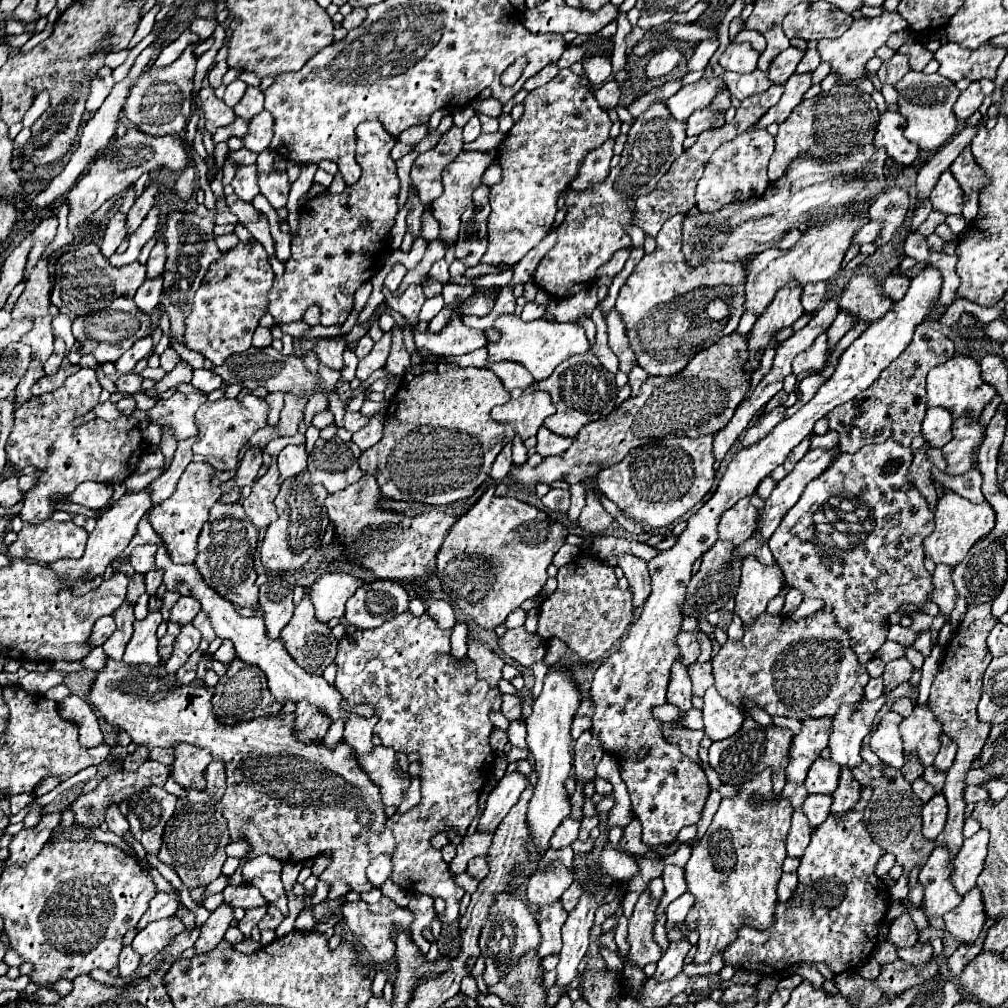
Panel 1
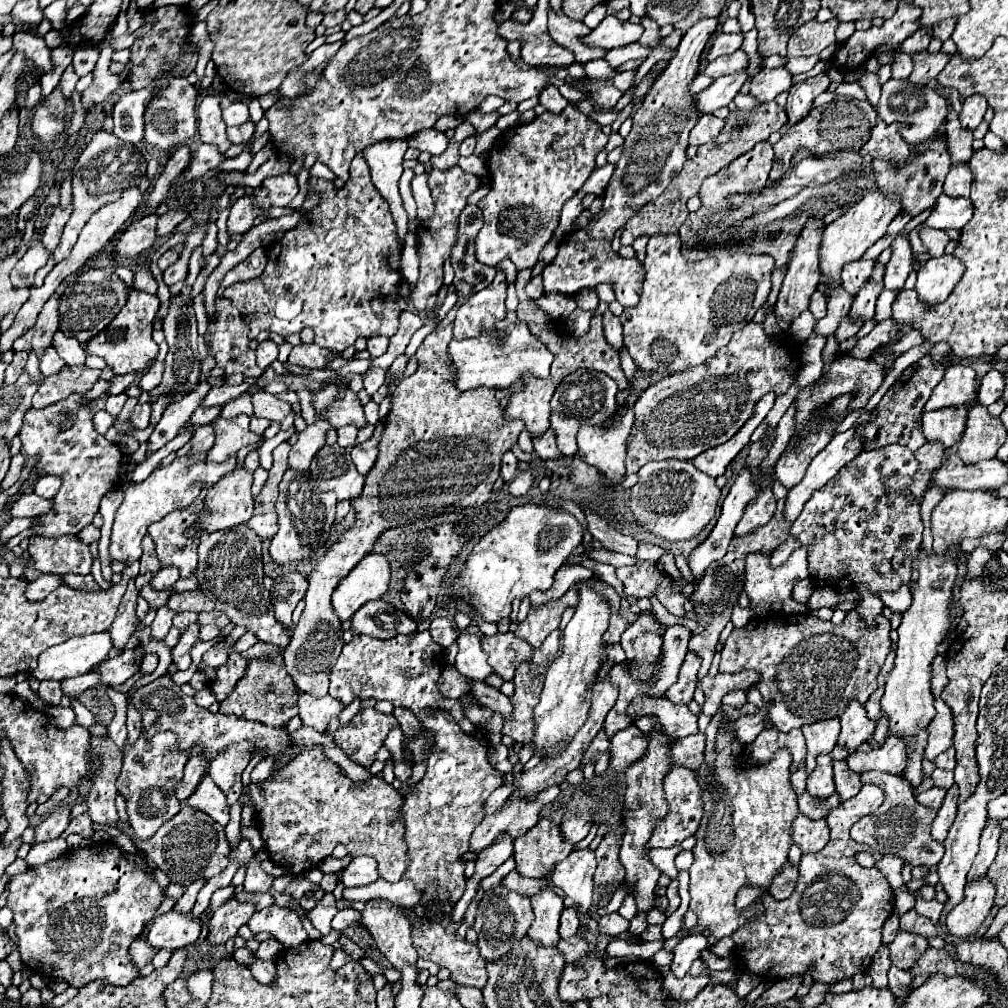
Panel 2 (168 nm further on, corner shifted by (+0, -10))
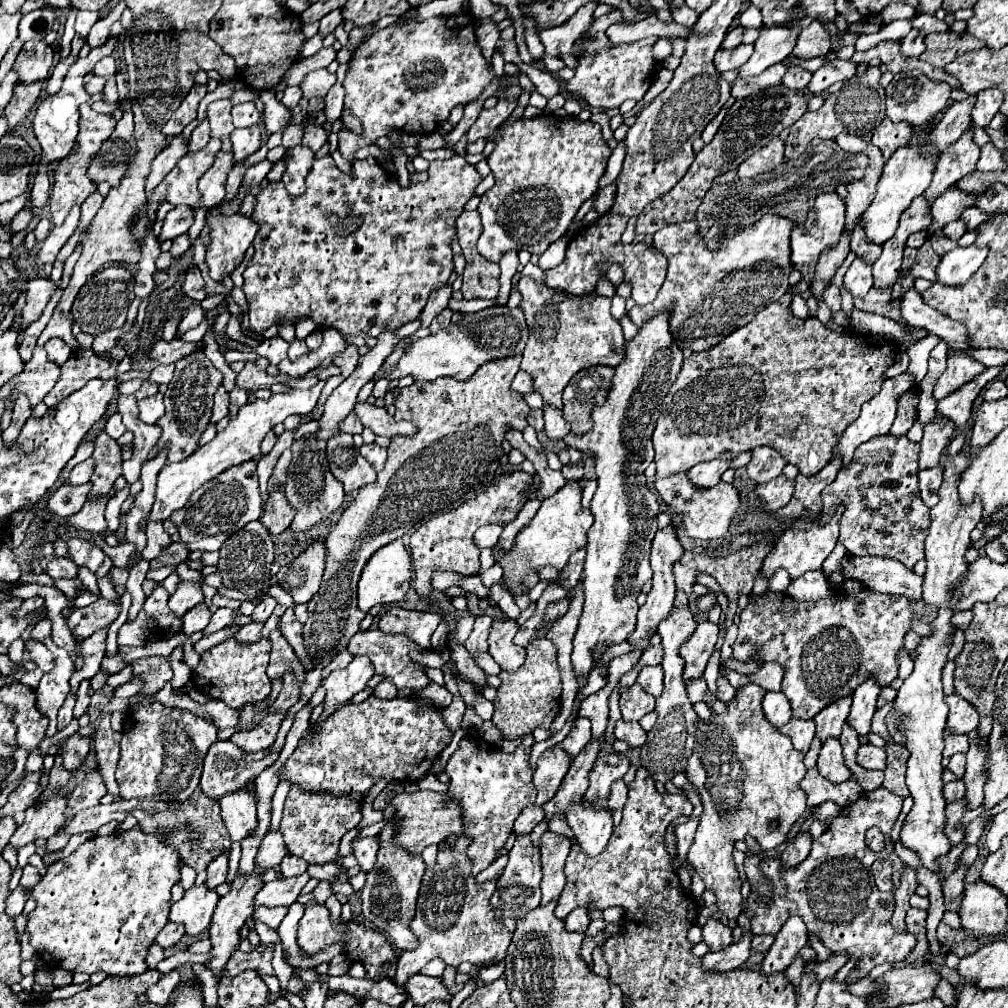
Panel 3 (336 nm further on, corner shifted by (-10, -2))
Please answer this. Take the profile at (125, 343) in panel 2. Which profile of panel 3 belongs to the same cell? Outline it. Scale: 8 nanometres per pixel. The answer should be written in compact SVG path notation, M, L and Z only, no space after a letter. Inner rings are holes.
M155 339L149 345L149 359L159 361L159 363L175 363L179 357L195 351L195 347L203 347L203 341L199 343L185 343L181 339L165 341L165 339Z

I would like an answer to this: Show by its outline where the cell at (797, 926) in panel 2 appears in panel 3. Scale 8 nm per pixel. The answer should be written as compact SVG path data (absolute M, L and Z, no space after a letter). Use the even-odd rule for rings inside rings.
M885 787L863 793L855 803L843 809L843 813L827 827L827 831L813 841L809 857L793 869L781 869L779 859L763 857L759 869L771 883L771 899L765 901L755 889L749 891L743 913L751 923L753 935L777 935L781 925L791 917L799 915L807 925L809 937L821 939L825 947L835 953L845 953L849 959L857 957L859 963L845 979L853 983L867 977L867 973L885 961L903 961L907 951L915 947L915 937L911 933L899 933L891 927L889 919L893 915L893 893L883 893L875 887L871 865L875 859L891 859L893 863L893 883L899 883L905 863L897 857L891 843L891 829L901 813L903 797L891 793ZM869 827L881 829L885 835L885 849L873 851L865 843L865 831ZM883 903L887 907L883 907Z

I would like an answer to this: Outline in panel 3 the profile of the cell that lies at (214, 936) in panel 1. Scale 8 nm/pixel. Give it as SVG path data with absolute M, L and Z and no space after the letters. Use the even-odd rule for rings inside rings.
M303 873L299 877L281 877L277 881L265 883L263 889L255 895L253 907L277 907L277 905L291 905L297 901L301 887L309 881L309 873Z

